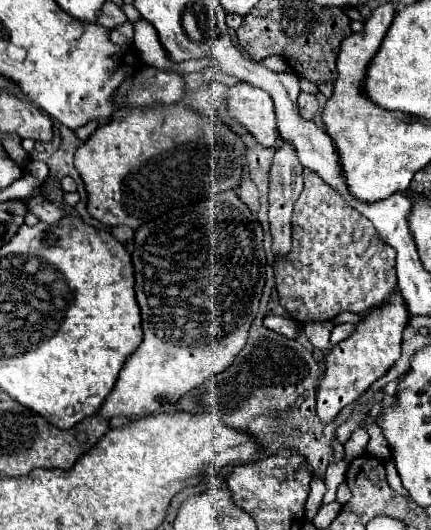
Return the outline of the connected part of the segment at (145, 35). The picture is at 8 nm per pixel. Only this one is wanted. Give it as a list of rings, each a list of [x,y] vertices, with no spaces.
[[[140,18],[134,24],[134,48],[138,50],[138,58],[144,60],[142,64],[158,68],[158,70],[166,70],[166,72],[178,72],[178,74],[200,72],[208,66],[208,60],[192,60],[192,62],[174,64],[174,60],[170,60],[166,50],[162,48],[154,26],[150,26],[144,18]]]

